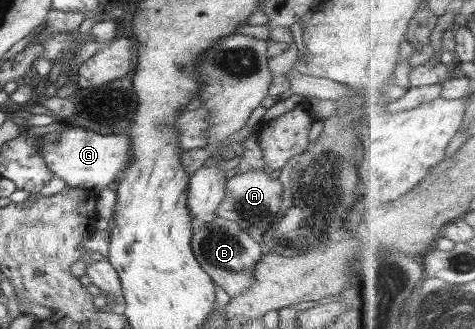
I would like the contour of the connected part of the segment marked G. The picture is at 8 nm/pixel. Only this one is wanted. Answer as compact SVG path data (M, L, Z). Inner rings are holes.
M69 126L63 131L52 131L41 137L39 141L40 156L53 172L53 176L61 178L73 188L104 189L112 188L127 167L129 157L129 136L92 131L81 127Z

